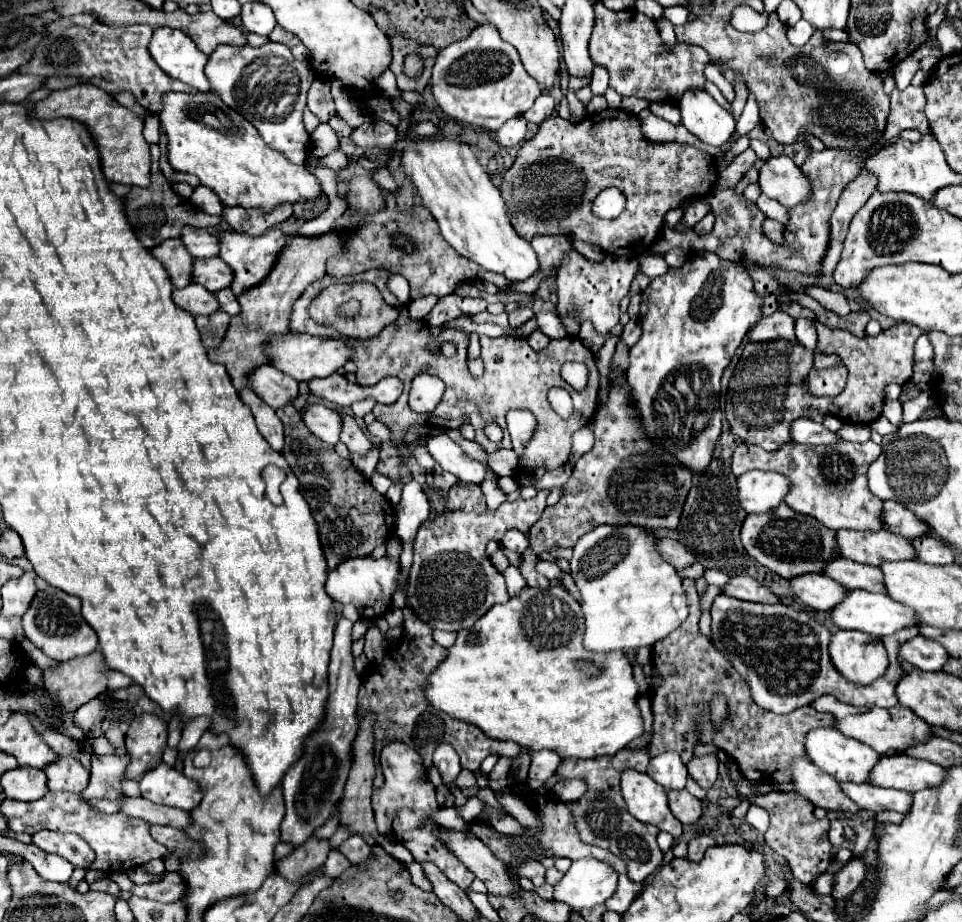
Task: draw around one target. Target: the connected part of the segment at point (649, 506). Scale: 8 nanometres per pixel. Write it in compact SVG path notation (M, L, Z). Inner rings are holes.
M624 384L624 390L608 396L592 426L596 436L594 448L574 464L560 502L546 506L540 520L528 532L536 554L552 546L574 546L582 534L600 524L634 524L642 528L678 526L686 494L692 486L692 472L684 470L670 454L664 454L640 434L640 422L628 398L628 384Z

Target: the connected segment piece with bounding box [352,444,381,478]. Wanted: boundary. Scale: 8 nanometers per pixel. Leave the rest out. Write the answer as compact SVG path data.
M375 445L376 446L374 446L374 448L372 448L365 456L352 454L352 464L354 464L354 468L356 468L360 474L364 474L366 478L372 476L372 472L376 470L376 464L378 464L379 461L381 445Z

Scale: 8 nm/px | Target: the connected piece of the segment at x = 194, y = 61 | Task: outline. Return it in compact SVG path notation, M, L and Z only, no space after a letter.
M156 28L148 44L148 52L168 76L196 90L210 90L204 76L208 56L202 54L184 32L172 28Z

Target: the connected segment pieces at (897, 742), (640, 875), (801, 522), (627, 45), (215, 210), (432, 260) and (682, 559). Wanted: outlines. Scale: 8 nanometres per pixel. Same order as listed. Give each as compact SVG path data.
M820 696L812 702L812 708L818 712L828 712L834 716L834 728L840 730L848 738L856 738L858 742L874 748L878 754L896 754L906 750L912 740L924 740L930 736L930 726L918 718L912 710L904 706L894 708L856 708L850 704L842 704L832 696Z
M644 744L642 748L622 748L614 756L600 756L600 758L590 758L590 760L580 760L580 758L564 758L556 770L556 776L564 780L584 780L588 784L588 790L582 798L574 802L566 802L566 806L572 812L578 836L582 842L600 846L616 854L618 858L634 860L634 864L628 866L628 878L632 882L642 882L646 876L656 872L656 868L662 864L662 852L656 844L656 834L658 828L652 824L644 824L636 820L628 810L626 802L620 792L620 774L626 768L634 768L638 772L646 772L650 760L650 744Z
M786 504L770 510L770 514L748 514L740 526L740 540L746 554L760 566L786 580L806 572L822 572L826 562L838 558L840 554L836 554L834 534L834 530L826 528L816 518L798 514Z
M602 2L594 4L596 24L590 38L590 56L594 64L606 66L610 72L610 86L622 96L636 96L648 102L680 100L680 94L690 88L704 88L704 66L708 54L694 44L676 42L672 50L662 42L654 18L632 10L608 10Z
M206 186L194 188L190 200L192 200L192 204L194 204L196 208L200 208L200 210L204 210L204 212L208 212L208 214L222 216L222 212L224 212L224 204L222 204L222 200L218 198L218 194L216 194L214 190L206 188Z
M412 206L408 210L384 210L380 214L372 214L372 218L366 218L364 222L360 222L360 218L342 216L340 220L336 220L334 228L356 228L356 232L346 242L346 252L338 258L328 260L328 274L334 274L338 278L370 268L396 272L410 282L412 300L428 294L448 296L456 290L456 284L462 284L466 280L492 282L500 286L502 294L508 294L512 288L512 282L506 280L502 274L484 272L480 266L476 266L476 262L460 256L452 246L448 246L448 242L440 234L438 222L424 206Z
M656 538L656 550L676 570L686 568L686 566L690 566L696 560L692 552L688 552L680 542L676 542L672 538Z

